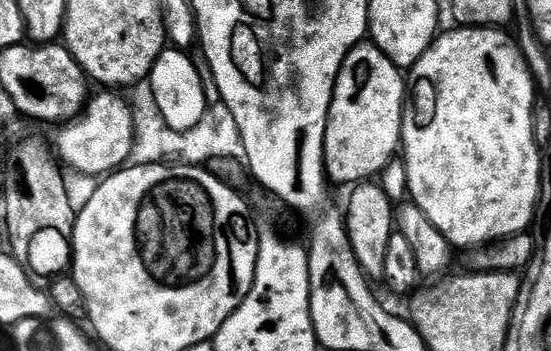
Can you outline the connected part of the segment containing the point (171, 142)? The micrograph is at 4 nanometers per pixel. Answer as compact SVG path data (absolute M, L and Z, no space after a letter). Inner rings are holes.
M143 79L132 87L129 94L129 105L134 116L136 140L135 147L131 149L131 154L125 163L126 167L160 165L165 161L176 159L173 158L175 156L183 156L182 161L186 165L204 165L207 161L217 158L234 158L240 166L247 166L249 162L239 130L234 126L219 129L213 116L206 116L191 130L185 132L169 129L157 107L153 88L148 79Z

